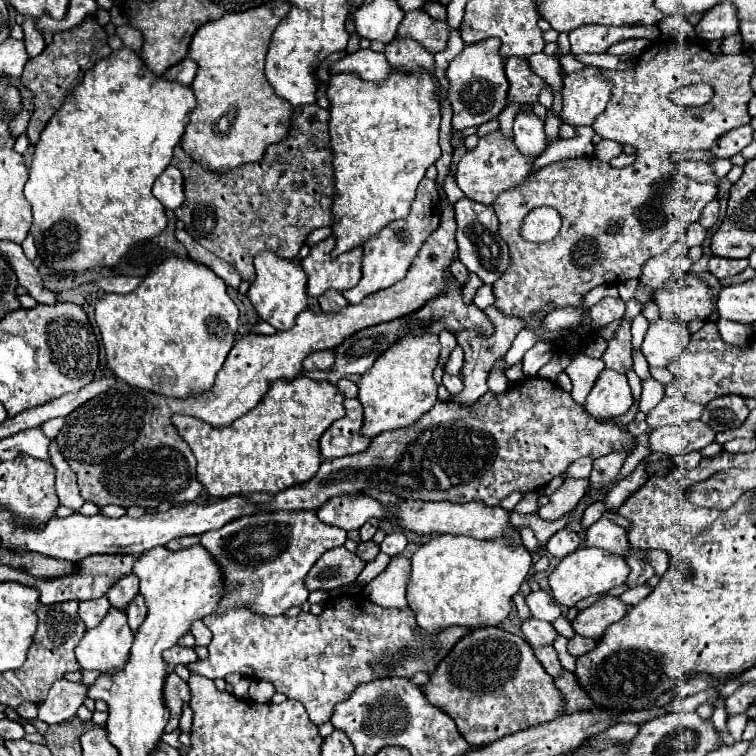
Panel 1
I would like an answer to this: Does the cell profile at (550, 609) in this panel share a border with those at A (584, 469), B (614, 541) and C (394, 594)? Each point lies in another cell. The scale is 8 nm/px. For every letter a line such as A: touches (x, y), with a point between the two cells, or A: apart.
A: apart
B: apart
C: apart

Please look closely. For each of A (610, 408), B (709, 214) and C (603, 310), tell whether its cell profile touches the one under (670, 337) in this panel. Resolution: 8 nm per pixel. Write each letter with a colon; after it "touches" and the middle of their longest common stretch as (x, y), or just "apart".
A: apart
B: apart
C: apart

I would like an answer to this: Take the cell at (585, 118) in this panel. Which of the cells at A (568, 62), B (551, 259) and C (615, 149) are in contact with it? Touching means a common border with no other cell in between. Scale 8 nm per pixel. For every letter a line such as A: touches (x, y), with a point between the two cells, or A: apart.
A: touches (575, 71)
B: touches (608, 99)
C: apart

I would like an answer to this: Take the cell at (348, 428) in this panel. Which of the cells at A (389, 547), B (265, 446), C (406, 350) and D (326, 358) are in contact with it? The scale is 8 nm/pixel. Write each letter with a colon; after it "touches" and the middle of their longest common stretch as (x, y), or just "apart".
A: apart
B: touches (329, 426)
C: touches (363, 419)
D: apart

